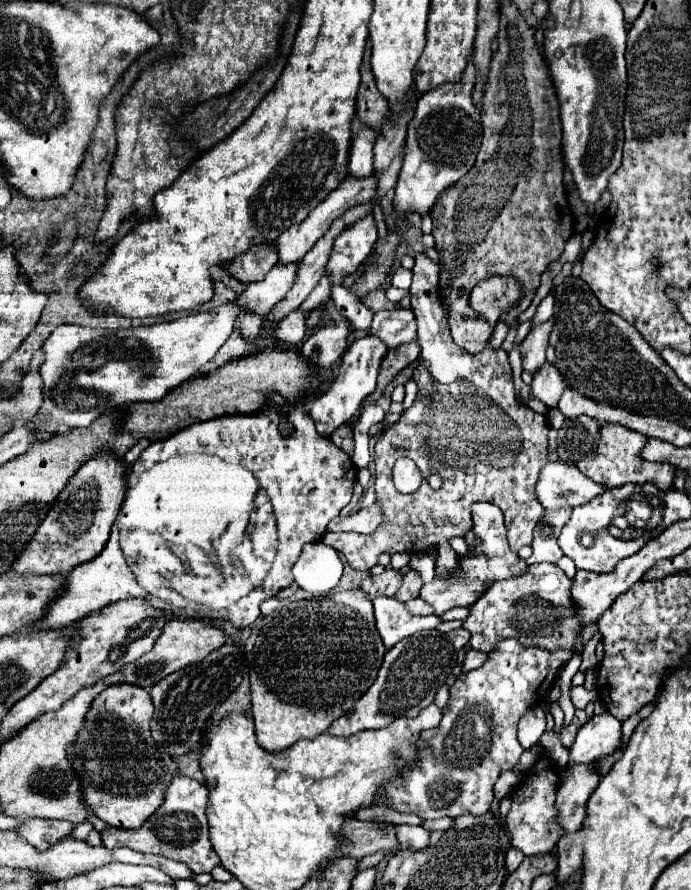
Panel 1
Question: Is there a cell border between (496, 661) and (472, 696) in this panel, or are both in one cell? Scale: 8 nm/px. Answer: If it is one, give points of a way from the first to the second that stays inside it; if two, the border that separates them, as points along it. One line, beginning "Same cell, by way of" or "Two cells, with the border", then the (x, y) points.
Same cell, by way of (474, 684)

